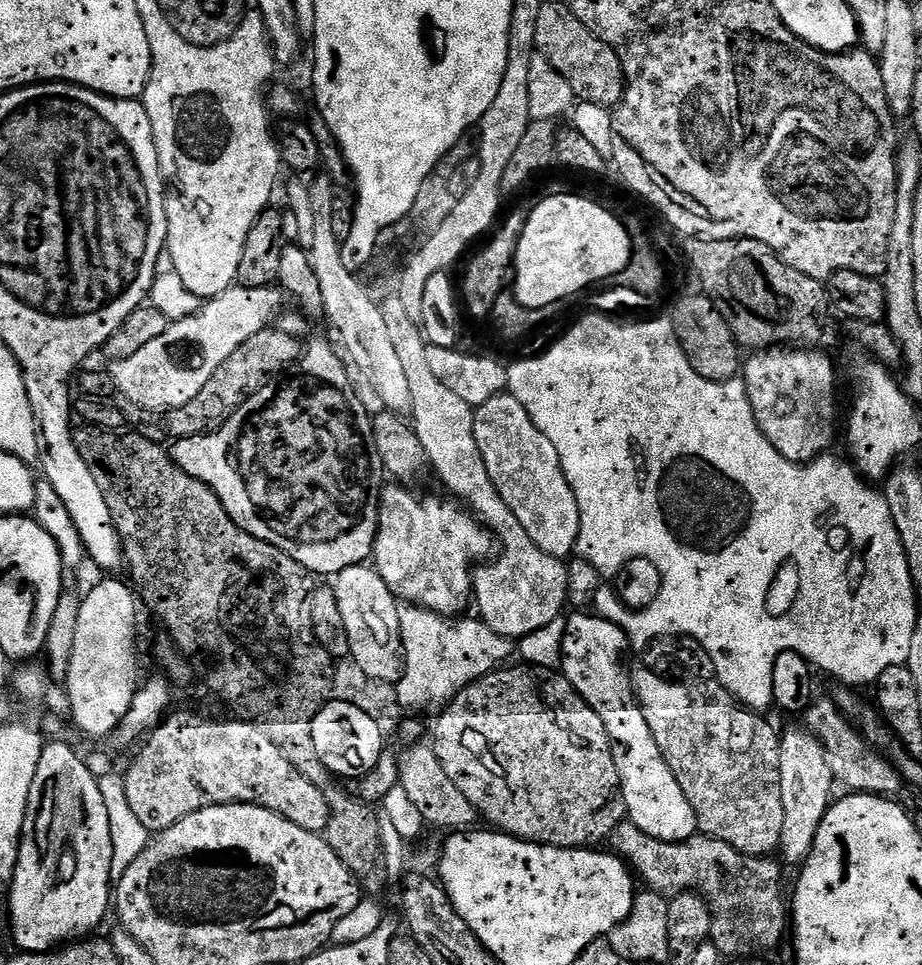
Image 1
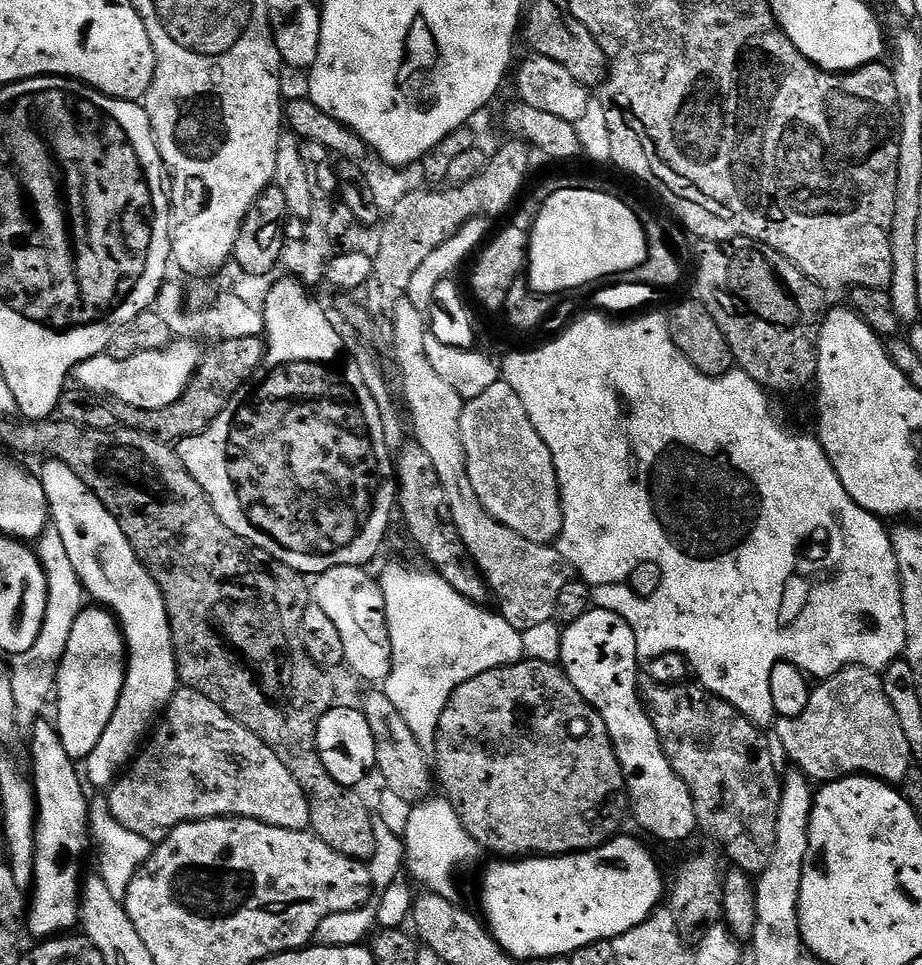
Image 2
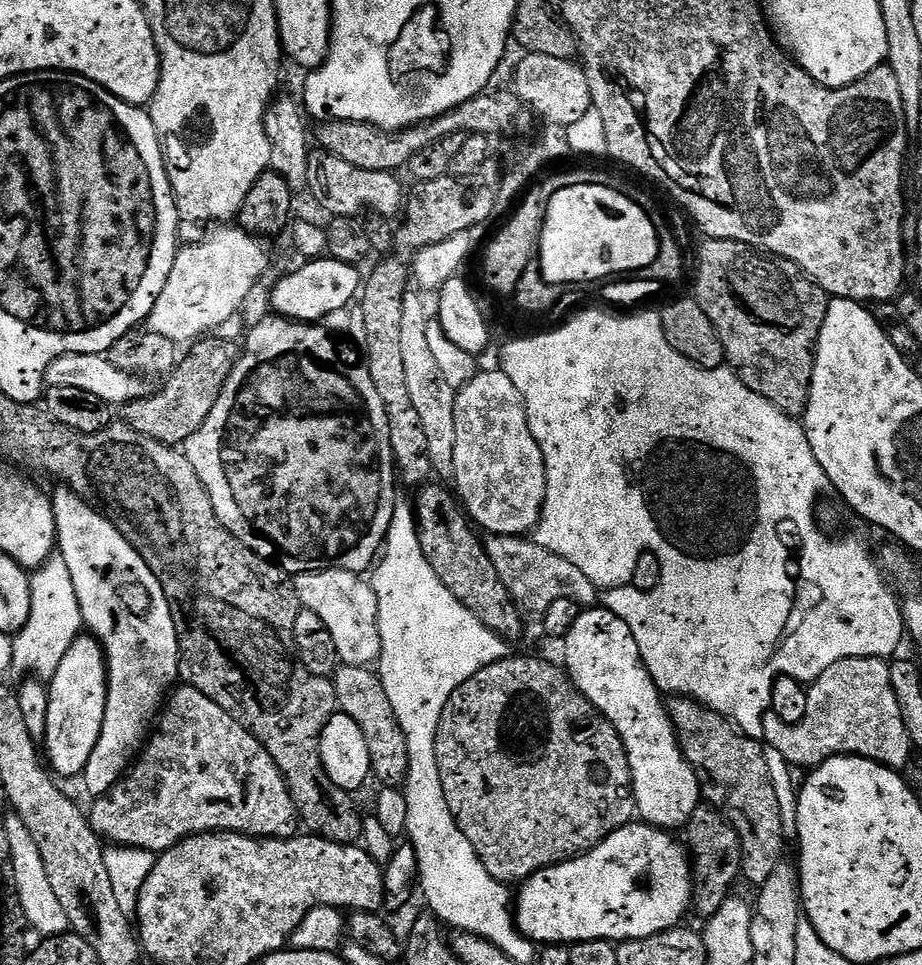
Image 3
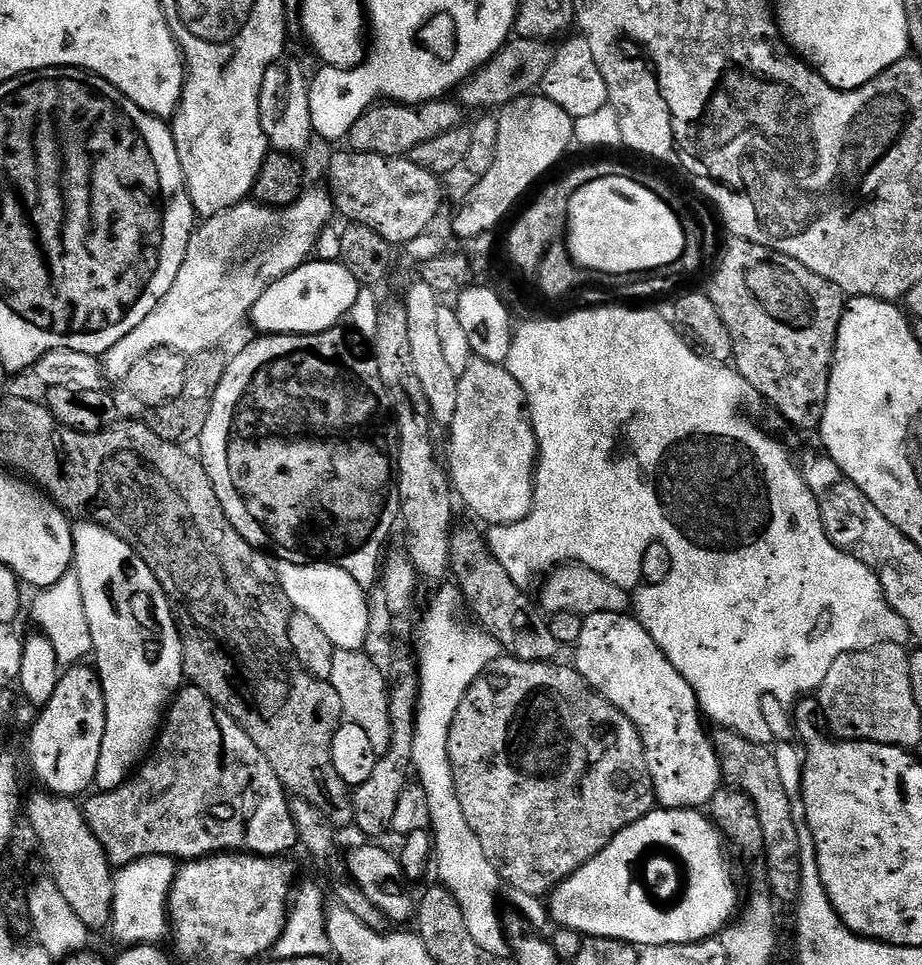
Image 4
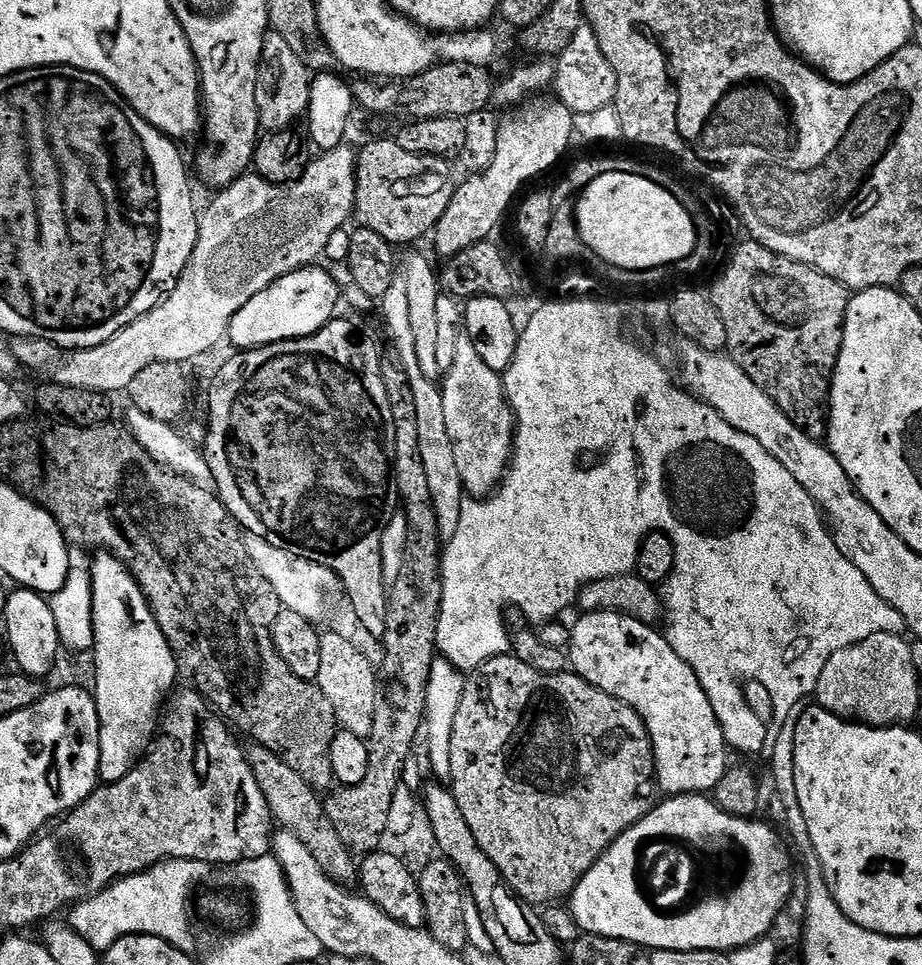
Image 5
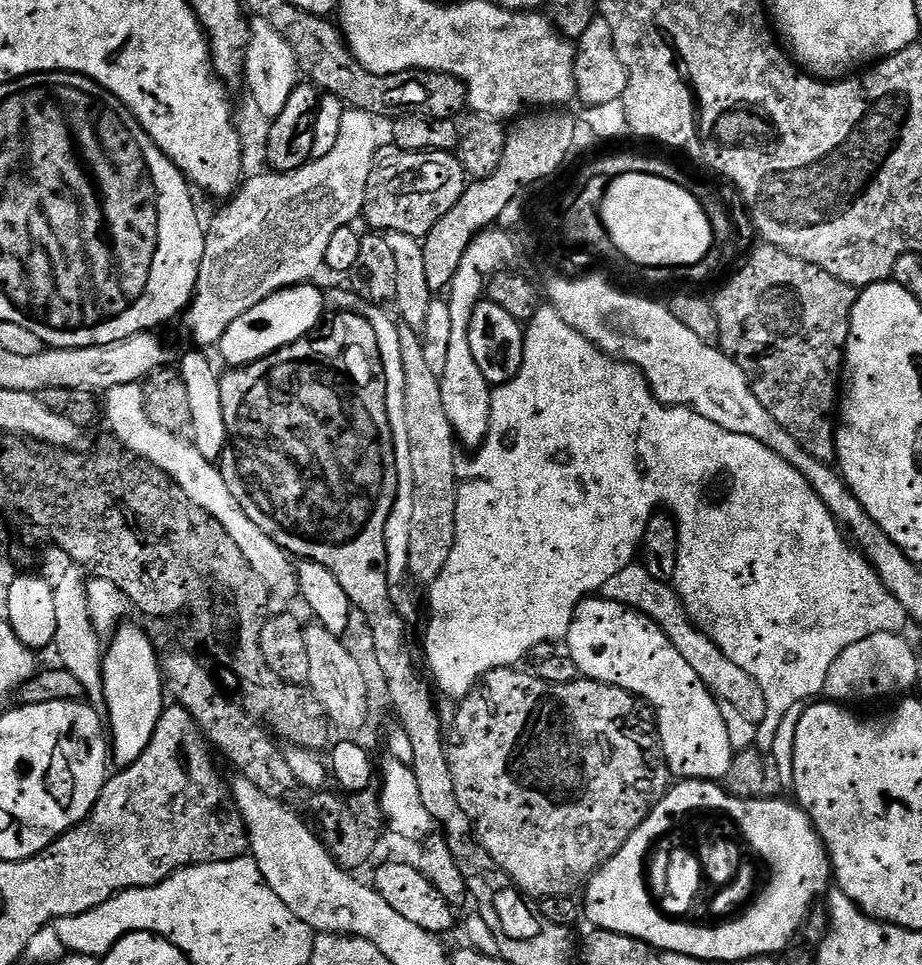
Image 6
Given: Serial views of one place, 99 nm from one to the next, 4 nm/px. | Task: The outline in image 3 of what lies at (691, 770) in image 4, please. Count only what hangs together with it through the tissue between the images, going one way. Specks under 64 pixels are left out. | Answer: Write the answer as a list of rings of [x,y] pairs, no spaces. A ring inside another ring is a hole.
[[[592,606],[582,612],[562,645],[568,651],[566,671],[572,683],[623,738],[632,766],[632,789],[639,819],[656,828],[683,829],[694,810],[701,807],[702,780],[684,755],[666,700],[664,704],[661,689],[644,664],[630,626],[609,608]]]

